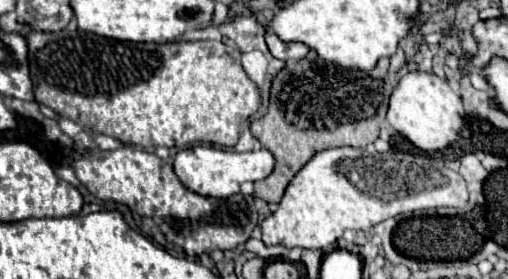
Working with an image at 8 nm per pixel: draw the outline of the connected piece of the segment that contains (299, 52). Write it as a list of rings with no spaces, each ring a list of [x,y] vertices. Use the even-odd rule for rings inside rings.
[[[266,32],[266,44],[268,50],[274,58],[278,60],[302,60],[308,54],[308,48],[304,44],[286,44],[282,40],[278,40],[278,36],[274,36],[272,32]]]

